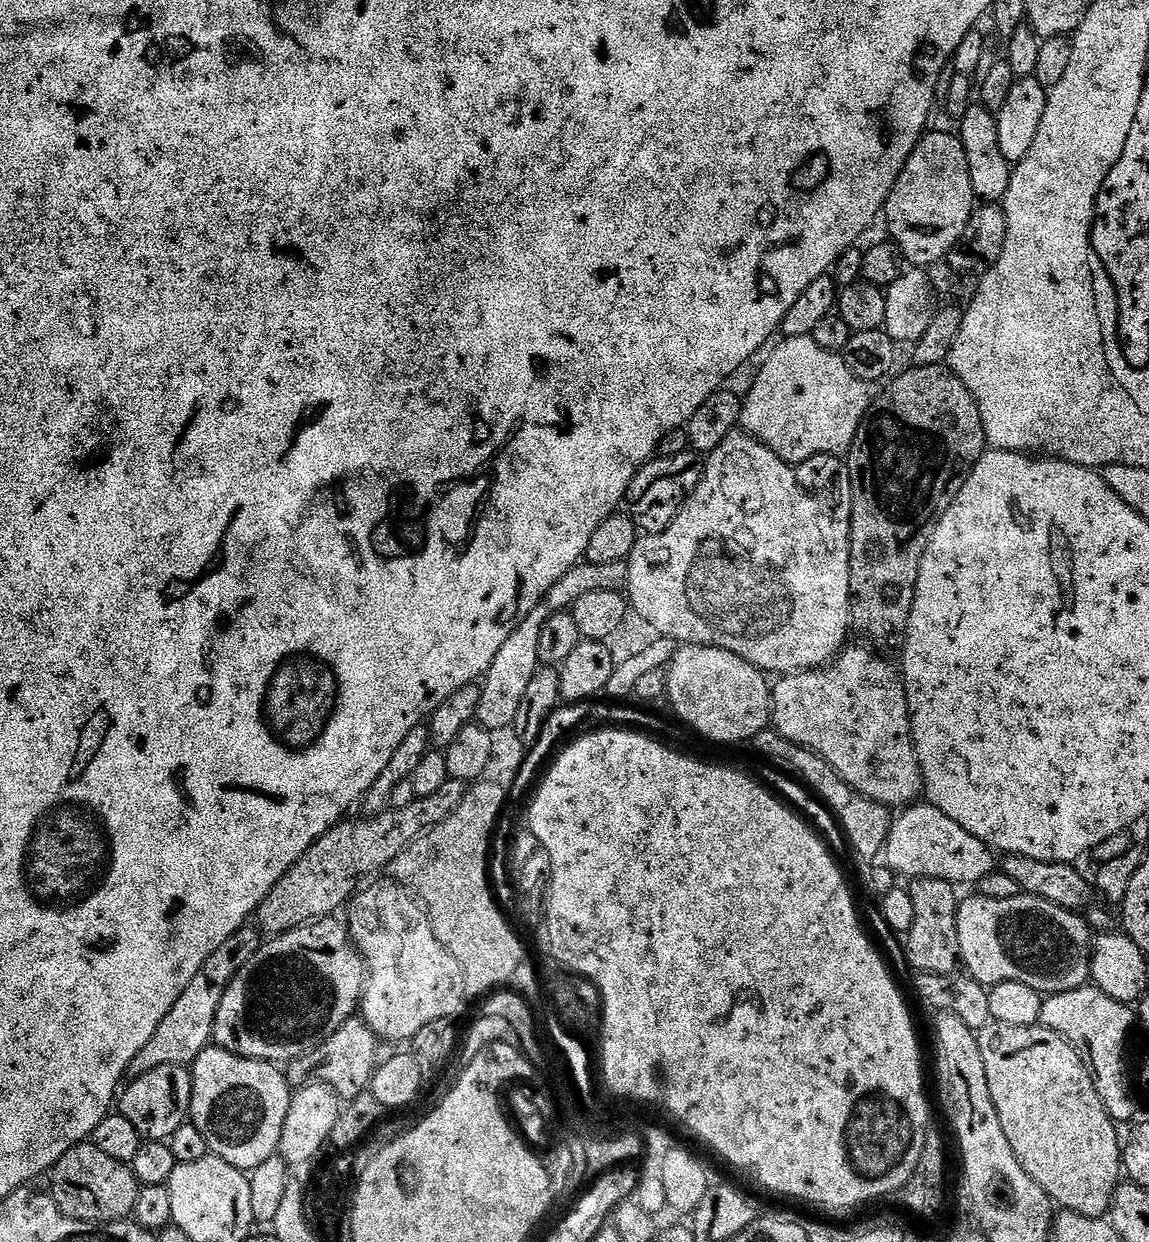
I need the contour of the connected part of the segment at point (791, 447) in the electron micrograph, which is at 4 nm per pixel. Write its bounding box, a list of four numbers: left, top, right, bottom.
[743,335,874,466]

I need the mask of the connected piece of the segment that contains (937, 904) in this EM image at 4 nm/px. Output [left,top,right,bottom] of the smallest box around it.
[904,879,961,974]

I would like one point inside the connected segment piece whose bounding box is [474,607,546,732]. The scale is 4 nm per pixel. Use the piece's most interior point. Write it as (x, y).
(505, 683)

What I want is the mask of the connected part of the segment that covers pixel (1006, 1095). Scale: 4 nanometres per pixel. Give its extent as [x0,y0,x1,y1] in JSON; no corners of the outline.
[978,1022,1122,1217]

